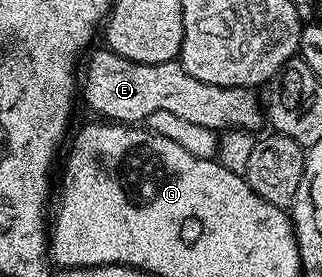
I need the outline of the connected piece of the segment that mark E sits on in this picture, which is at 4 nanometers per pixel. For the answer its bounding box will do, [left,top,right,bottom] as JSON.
[82,48,266,132]

